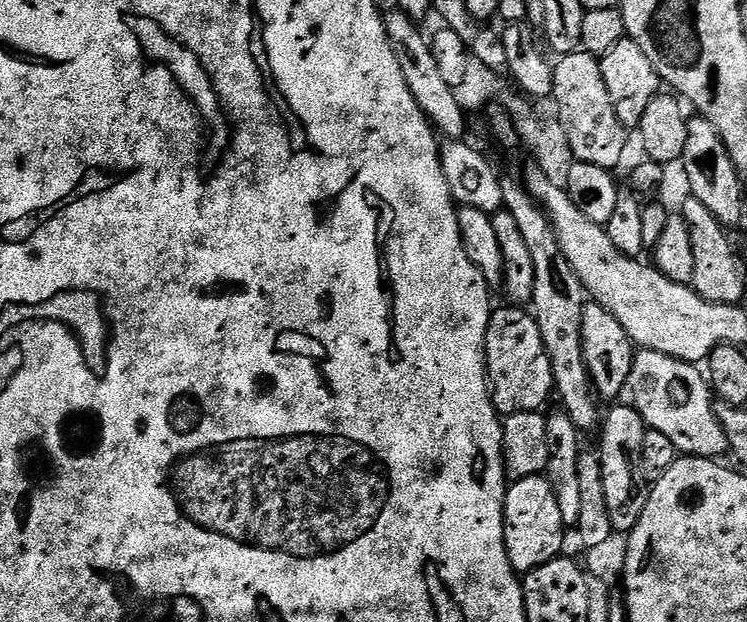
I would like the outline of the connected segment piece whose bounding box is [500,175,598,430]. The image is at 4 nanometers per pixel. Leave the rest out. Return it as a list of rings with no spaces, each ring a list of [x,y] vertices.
[[[505,175],[500,185],[502,186],[504,208],[518,222],[518,227],[522,230],[522,238],[526,242],[526,247],[530,249],[530,259],[534,261],[534,294],[530,301],[530,311],[538,322],[538,331],[542,334],[542,342],[550,358],[555,399],[558,398],[564,403],[561,404],[562,410],[570,418],[570,422],[574,422],[576,428],[587,430],[587,428],[594,427],[595,429],[598,424],[598,412],[596,416],[598,400],[594,395],[592,379],[586,370],[586,362],[582,354],[582,318],[586,303],[584,287],[578,274],[574,274],[570,262],[566,262],[566,254],[562,254],[562,246],[558,246],[558,234],[554,230],[551,218],[548,217],[543,206],[529,194],[523,179],[516,177],[515,180],[514,177]]]

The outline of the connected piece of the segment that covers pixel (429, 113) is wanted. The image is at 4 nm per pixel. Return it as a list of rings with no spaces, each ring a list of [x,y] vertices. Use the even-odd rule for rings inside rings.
[[[393,10],[384,16],[386,34],[396,52],[398,66],[402,66],[402,78],[406,78],[406,86],[410,86],[410,94],[414,94],[414,102],[424,111],[424,117],[441,137],[460,138],[464,133],[466,111],[458,104],[455,90],[450,82],[445,82],[438,70],[438,61],[432,53],[432,45],[427,35],[420,33],[421,25],[411,20],[405,12]]]

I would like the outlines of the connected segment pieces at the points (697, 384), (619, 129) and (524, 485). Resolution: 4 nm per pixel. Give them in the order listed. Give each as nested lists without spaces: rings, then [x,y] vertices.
[[[637,351],[632,357],[627,391],[632,392],[631,407],[638,410],[645,425],[666,434],[677,453],[716,460],[728,452],[726,434],[716,417],[714,393],[697,365],[661,352]]]
[[[577,50],[559,57],[555,61],[552,73],[554,86],[551,99],[565,128],[575,159],[581,164],[616,170],[624,160],[630,132],[622,126],[622,122],[618,122],[618,114],[614,114],[610,93],[606,91],[606,82],[602,82],[599,59],[591,56],[589,52]]]
[[[547,475],[522,478],[509,487],[508,493],[504,496],[504,541],[513,570],[518,574],[527,574],[538,566],[557,559],[563,553],[560,551],[564,548],[564,531],[566,525],[562,518],[562,510],[558,510],[558,498],[554,498],[554,490]]]

